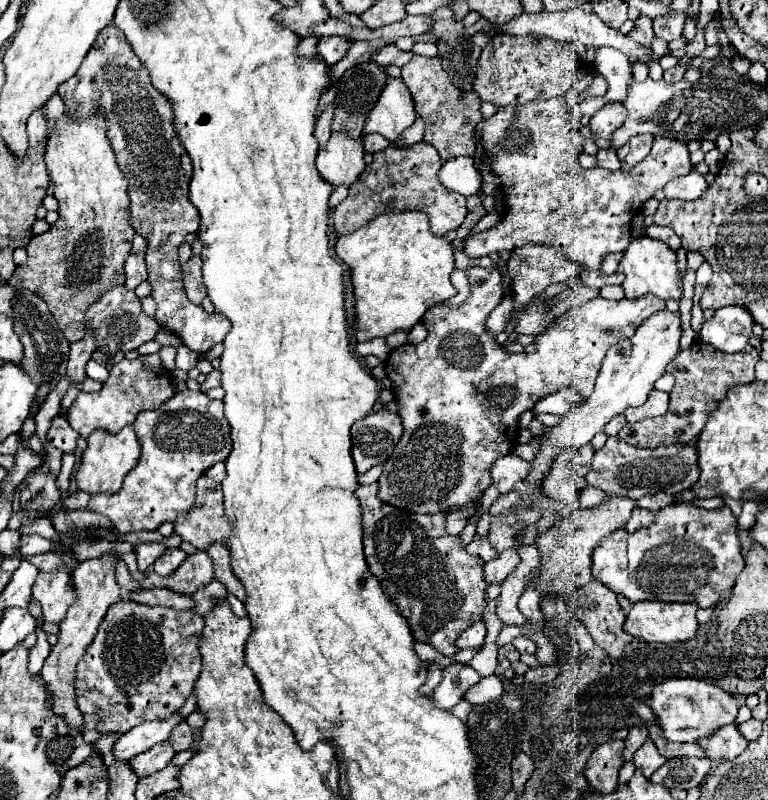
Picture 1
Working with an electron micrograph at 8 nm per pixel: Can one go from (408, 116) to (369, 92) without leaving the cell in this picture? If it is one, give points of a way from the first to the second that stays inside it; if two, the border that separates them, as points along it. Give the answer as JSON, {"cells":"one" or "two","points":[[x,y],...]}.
{"cells":"two","points":[[363,136],[362,131],[365,120],[375,107],[390,77]]}

